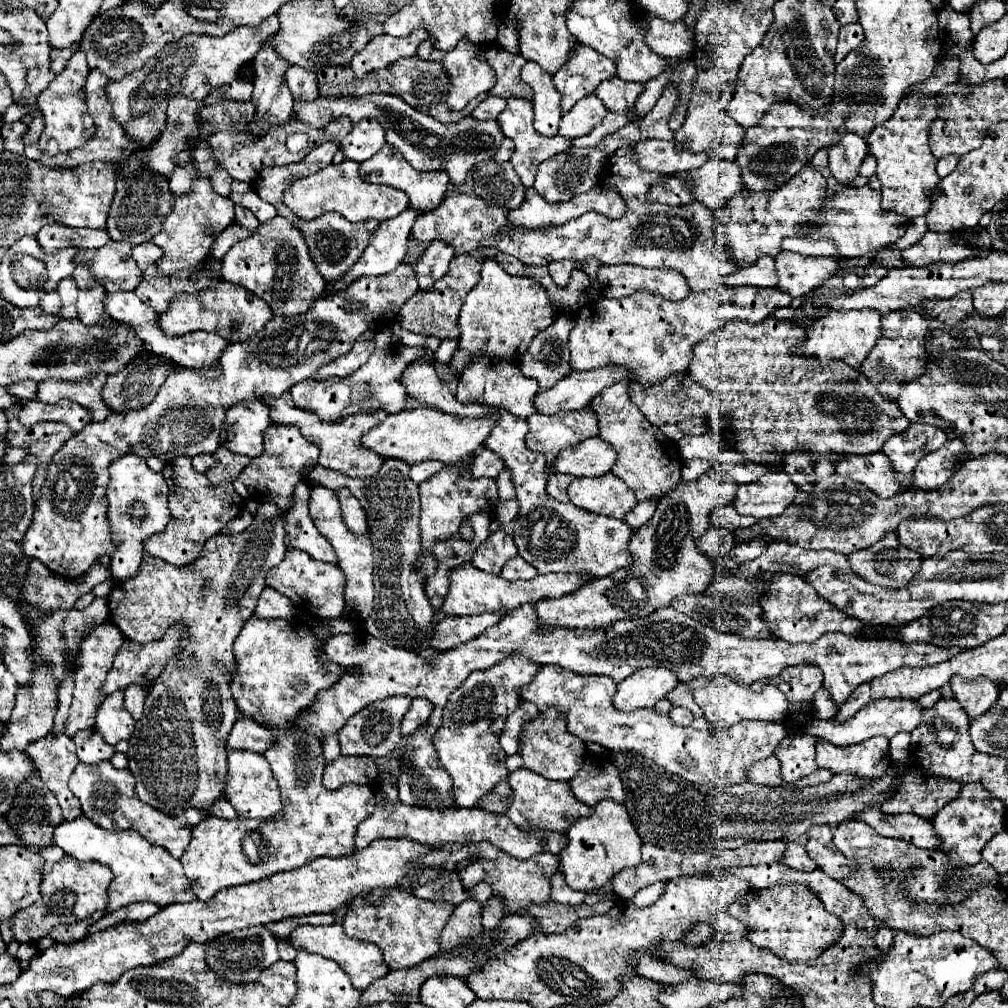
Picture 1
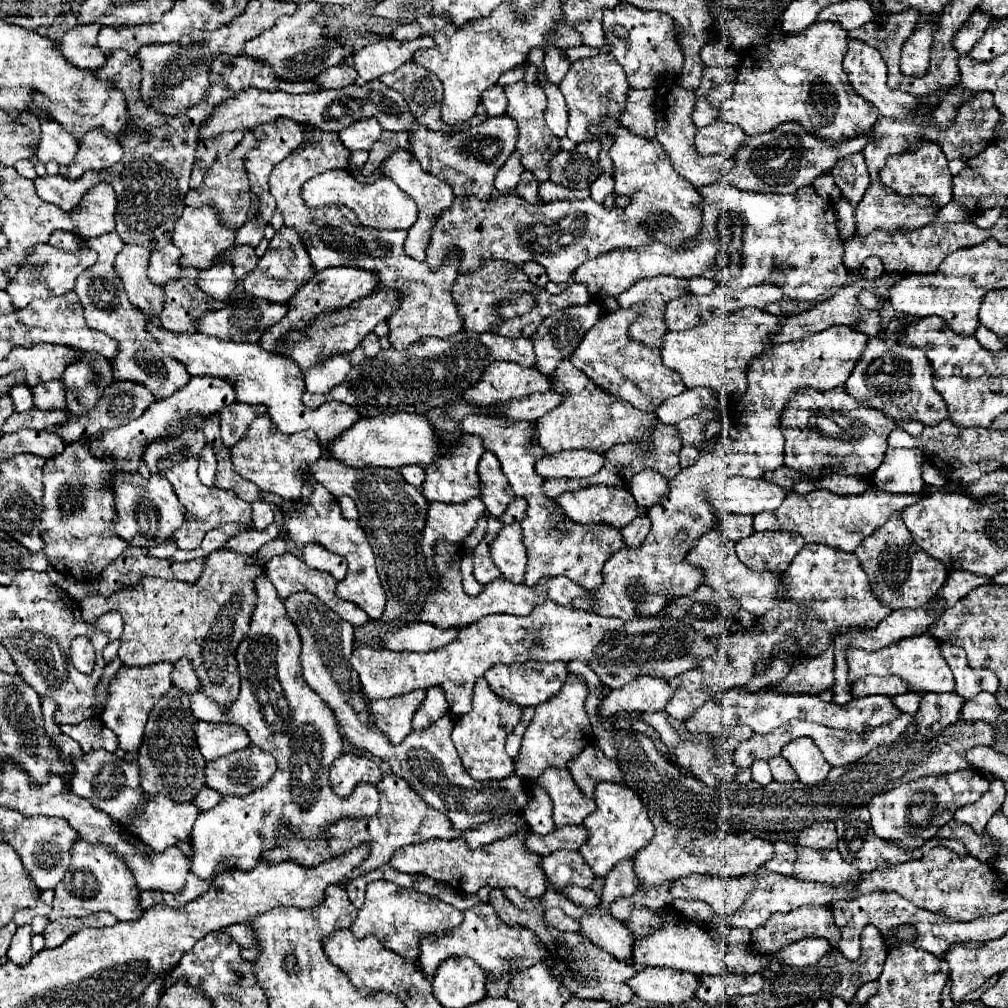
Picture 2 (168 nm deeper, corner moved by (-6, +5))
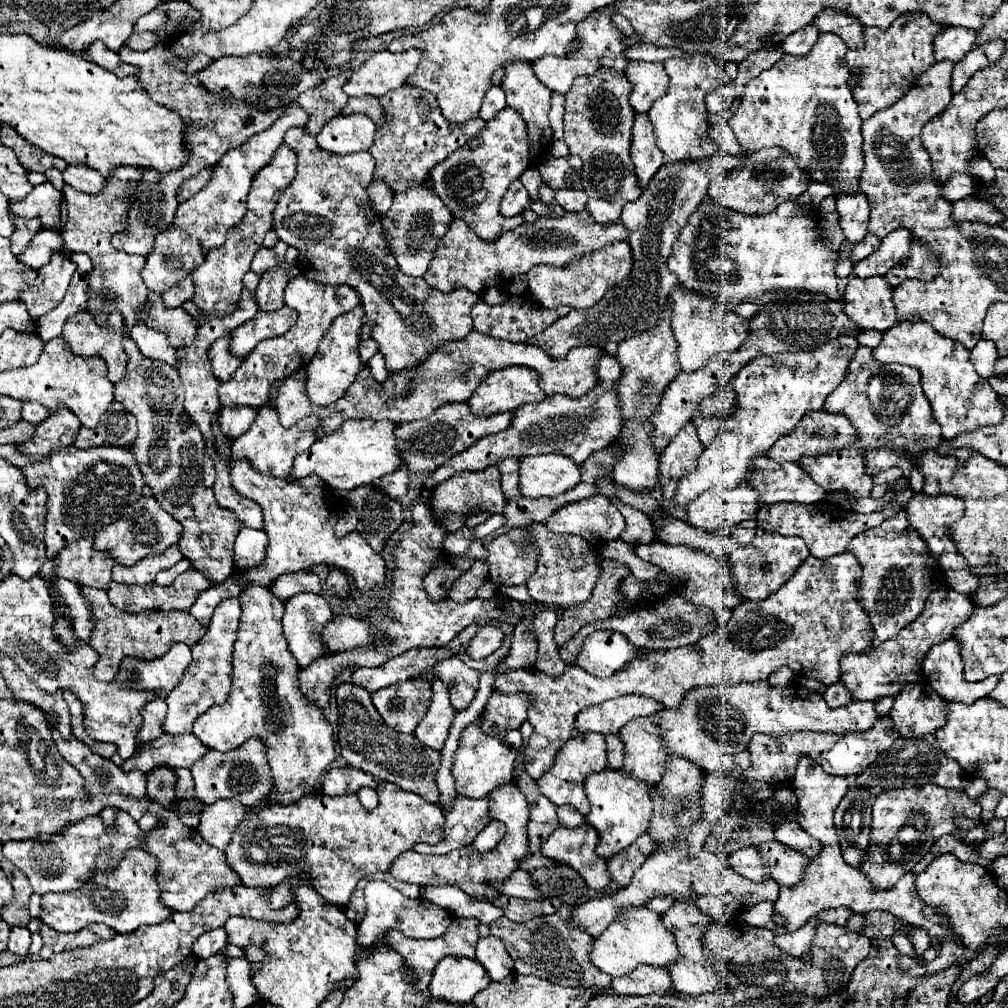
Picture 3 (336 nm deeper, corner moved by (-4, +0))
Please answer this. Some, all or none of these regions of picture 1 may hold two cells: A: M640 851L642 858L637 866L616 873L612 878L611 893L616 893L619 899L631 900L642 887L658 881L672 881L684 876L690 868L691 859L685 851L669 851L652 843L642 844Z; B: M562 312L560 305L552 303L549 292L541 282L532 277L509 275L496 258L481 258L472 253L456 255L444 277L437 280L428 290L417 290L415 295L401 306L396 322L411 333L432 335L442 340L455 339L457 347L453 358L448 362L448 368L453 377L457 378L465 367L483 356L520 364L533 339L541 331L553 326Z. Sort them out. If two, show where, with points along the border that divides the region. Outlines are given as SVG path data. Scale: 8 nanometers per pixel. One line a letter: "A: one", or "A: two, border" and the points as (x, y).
A: one
B: two, border (482, 258), (477, 282), (466, 293), (464, 301), (460, 306), (456, 320), (456, 340)

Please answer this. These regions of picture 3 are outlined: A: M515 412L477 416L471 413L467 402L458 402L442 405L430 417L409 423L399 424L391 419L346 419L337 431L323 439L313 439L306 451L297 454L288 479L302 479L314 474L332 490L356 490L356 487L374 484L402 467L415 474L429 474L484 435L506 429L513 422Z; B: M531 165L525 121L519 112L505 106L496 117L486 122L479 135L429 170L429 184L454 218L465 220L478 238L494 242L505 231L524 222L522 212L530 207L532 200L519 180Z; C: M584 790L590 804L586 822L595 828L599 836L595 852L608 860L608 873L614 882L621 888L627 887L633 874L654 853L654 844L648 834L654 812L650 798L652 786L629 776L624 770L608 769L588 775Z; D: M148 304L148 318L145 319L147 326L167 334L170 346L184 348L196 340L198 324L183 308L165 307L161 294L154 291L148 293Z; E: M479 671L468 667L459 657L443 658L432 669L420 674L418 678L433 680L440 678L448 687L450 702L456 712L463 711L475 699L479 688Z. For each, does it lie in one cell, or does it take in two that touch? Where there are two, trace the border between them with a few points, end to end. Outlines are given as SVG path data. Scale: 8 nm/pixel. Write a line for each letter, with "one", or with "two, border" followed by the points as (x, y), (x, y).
A: two, border (400, 424), (396, 429), (395, 435), (403, 466)
B: two, border (519, 179), (515, 178), (508, 185), (499, 201), (499, 210), (507, 217), (521, 214)
C: two, border (647, 834), (641, 834), (626, 849), (621, 850), (608, 860)
D: one
E: one

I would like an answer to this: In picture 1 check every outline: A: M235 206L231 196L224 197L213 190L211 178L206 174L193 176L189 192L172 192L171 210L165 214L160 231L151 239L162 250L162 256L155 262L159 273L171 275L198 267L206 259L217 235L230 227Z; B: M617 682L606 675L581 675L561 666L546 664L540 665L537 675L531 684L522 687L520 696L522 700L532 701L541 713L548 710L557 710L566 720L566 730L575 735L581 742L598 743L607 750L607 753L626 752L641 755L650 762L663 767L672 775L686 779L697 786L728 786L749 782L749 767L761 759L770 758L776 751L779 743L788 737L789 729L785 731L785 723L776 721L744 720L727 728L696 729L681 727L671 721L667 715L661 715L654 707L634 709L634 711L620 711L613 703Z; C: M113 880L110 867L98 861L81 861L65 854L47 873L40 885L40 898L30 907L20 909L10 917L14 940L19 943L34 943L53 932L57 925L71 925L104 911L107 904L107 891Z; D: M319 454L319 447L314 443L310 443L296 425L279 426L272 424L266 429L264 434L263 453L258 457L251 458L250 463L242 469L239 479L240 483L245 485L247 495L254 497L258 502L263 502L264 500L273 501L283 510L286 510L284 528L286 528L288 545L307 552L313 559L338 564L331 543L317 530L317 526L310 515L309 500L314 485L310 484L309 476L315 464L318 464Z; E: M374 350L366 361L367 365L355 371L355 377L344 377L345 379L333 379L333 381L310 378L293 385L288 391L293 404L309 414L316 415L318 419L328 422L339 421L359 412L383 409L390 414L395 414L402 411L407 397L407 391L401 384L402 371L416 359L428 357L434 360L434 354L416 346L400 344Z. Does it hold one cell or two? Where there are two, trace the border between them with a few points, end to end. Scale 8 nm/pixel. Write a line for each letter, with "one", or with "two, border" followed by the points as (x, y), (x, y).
A: one
B: one
C: one
D: two, border (308, 479), (302, 479), (294, 487), (292, 501), (287, 510)
E: one

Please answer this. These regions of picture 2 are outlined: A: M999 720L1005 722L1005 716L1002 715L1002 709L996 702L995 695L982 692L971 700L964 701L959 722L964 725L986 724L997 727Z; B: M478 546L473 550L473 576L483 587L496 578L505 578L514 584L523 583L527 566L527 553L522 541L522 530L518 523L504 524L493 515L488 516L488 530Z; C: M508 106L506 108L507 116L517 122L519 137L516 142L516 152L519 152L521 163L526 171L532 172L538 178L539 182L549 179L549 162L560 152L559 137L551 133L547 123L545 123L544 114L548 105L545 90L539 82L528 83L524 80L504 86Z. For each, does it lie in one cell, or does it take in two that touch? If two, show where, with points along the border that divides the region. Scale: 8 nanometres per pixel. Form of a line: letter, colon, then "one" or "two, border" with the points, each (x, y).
A: one
B: two, border (504, 524), (497, 531), (490, 544), (492, 562), (502, 576)
C: one

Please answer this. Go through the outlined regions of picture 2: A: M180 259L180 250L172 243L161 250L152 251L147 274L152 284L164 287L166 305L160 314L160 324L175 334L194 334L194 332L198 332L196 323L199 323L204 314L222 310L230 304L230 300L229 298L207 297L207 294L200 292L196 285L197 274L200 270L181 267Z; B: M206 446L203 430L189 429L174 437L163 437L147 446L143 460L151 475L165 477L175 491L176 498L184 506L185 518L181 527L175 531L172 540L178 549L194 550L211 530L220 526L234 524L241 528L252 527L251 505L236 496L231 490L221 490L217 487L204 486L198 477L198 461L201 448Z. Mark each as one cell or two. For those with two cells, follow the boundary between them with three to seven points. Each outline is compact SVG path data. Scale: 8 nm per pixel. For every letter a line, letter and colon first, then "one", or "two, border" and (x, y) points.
A: two, border (182, 267), (180, 276), (163, 286)
B: one

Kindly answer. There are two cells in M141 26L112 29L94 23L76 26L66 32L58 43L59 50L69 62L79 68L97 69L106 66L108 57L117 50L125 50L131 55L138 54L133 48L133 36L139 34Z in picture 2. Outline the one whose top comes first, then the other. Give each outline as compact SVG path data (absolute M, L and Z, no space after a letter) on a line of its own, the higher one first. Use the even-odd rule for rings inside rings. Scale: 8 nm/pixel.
M100 24L76 26L66 32L58 43L59 50L69 62L79 68L97 69L106 66L108 55L98 46Z
M141 26L112 29L112 27L100 27L98 34L98 46L103 53L110 56L117 50L125 50L131 55L138 54L139 48L133 48L133 36L139 34Z

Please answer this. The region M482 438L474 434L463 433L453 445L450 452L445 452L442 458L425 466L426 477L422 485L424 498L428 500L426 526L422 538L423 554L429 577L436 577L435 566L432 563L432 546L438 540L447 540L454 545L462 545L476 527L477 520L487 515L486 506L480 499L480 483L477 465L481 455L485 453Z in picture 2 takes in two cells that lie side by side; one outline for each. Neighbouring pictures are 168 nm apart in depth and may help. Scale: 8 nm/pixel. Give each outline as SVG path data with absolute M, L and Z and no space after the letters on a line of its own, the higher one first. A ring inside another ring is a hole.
M463 433L453 445L452 451L443 453L442 458L425 466L426 477L421 489L424 498L443 503L462 503L480 497L477 465L485 451L481 437Z
M480 497L471 498L468 502L443 503L428 501L429 507L426 526L422 538L423 554L429 577L436 577L432 563L432 546L438 540L447 540L454 545L462 545L476 527L477 520L487 515L486 506Z

